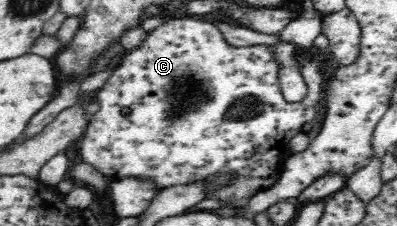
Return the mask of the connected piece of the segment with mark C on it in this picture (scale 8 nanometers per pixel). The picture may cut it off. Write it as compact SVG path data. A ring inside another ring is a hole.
M174 18L168 19L163 24L154 28L147 35L147 39L137 49L127 52L121 64L113 71L108 81L97 91L97 99L100 101L100 109L91 116L91 121L86 127L86 133L80 140L80 157L82 162L94 167L98 173L108 178L110 183L123 180L150 180L156 185L158 191L179 187L179 185L193 185L212 182L219 176L234 175L230 179L230 184L224 184L224 187L218 189L208 189L204 191L204 200L216 200L226 204L228 208L241 208L246 206L249 200L259 192L269 189L276 185L280 180L283 166L287 161L286 157L292 154L290 150L290 140L297 134L302 132L302 126L316 117L316 109L320 107L320 98L323 95L322 85L324 85L324 72L331 70L332 63L324 58L323 60L311 60L306 65L300 65L302 68L302 76L307 85L306 95L298 101L286 101L278 79L278 66L273 60L272 54L269 52L268 45L257 45L251 47L233 47L230 46L225 37L222 36L218 26L212 22L203 19ZM121 107L129 107L132 112L131 116L122 116L120 114Z

